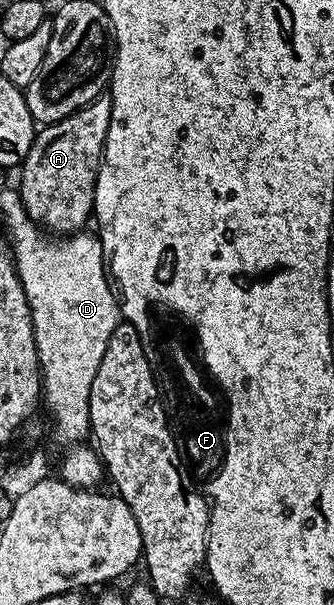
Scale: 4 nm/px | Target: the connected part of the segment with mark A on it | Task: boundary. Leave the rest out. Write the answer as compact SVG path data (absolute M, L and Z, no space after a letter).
M104 94L98 96L93 103L86 104L81 110L69 114L69 118L61 118L36 131L33 146L23 159L21 171L18 173L20 176L17 191L31 221L48 233L70 234L88 227L87 219L92 219L95 210L97 170L99 163L103 161L105 134L109 134L110 117L111 98L110 95Z

